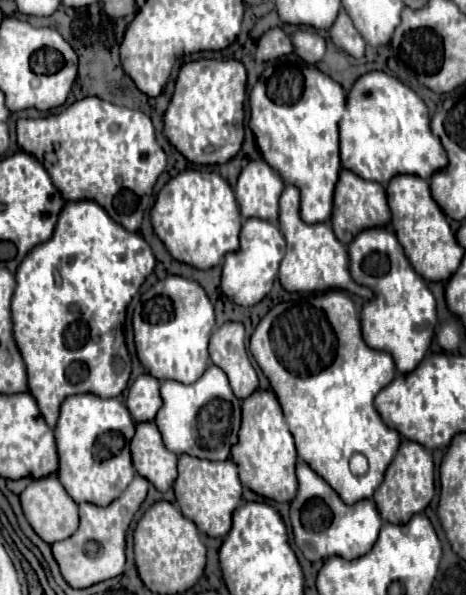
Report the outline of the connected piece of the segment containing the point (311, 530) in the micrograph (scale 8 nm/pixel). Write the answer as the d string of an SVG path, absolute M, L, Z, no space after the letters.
M297 461L297 479L299 479L299 491L297 497L291 501L291 525L293 525L293 535L295 535L295 543L297 547L303 551L303 555L309 561L321 561L327 557L343 557L343 559L357 559L363 557L365 553L369 553L369 549L373 547L373 543L379 537L379 529L381 529L381 517L377 513L377 507L373 505L371 499L359 501L355 505L345 505L341 501L341 497L331 489L331 485L327 485L305 461Z

